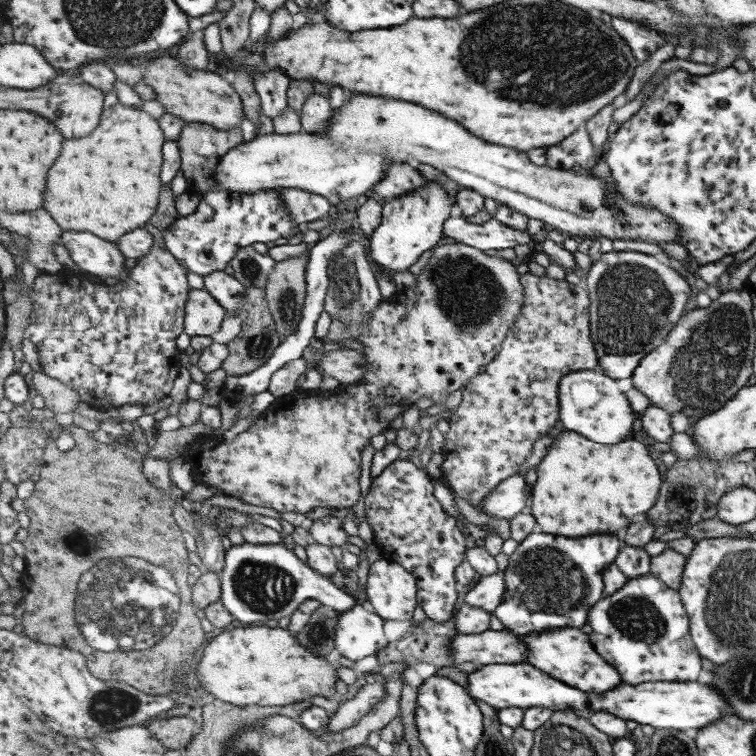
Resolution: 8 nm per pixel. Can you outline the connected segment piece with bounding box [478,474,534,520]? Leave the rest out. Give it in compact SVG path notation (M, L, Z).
M517 474L497 486L491 496L485 497L479 510L496 518L512 519L518 514L527 512L527 500L533 496L532 489L527 486L525 476Z

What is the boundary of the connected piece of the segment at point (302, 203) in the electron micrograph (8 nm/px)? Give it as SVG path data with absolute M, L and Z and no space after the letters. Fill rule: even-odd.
M284 189L280 192L280 198L296 224L305 224L330 217L334 211L334 205L326 196L314 192Z

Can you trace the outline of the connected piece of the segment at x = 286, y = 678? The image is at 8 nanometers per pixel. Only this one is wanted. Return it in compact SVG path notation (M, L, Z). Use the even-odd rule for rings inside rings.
M273 623L255 624L247 627L230 627L212 636L199 654L199 662L195 666L196 676L200 684L211 692L211 698L237 706L258 705L285 706L308 700L313 696L328 698L335 694L335 682L339 679L337 668L331 667L324 656L313 654L295 637L295 633L287 628L280 628Z

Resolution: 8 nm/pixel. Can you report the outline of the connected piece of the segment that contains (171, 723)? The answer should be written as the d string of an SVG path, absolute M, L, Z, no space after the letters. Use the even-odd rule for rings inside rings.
M187 716L159 719L151 722L148 727L163 746L178 751L184 749L198 731L195 720Z

